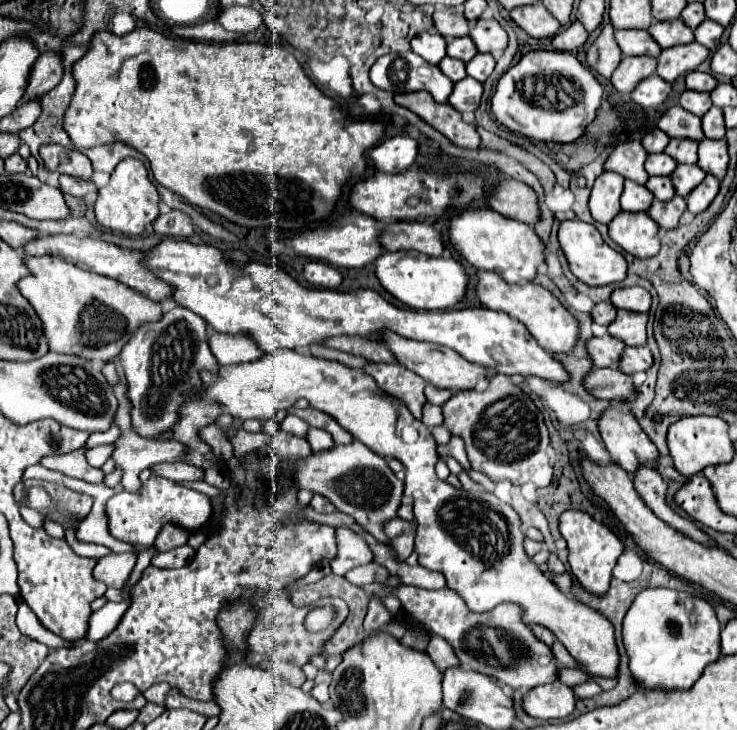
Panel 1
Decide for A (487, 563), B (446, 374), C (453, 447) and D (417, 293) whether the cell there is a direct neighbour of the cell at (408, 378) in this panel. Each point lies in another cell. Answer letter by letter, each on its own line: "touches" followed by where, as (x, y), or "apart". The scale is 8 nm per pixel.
A: touches (390, 394)
B: touches (412, 371)
C: apart
D: apart

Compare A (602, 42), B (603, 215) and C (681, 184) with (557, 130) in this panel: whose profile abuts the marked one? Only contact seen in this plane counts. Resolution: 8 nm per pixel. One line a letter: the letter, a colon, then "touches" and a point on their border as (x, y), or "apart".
A: touches (592, 70)
B: apart
C: apart

